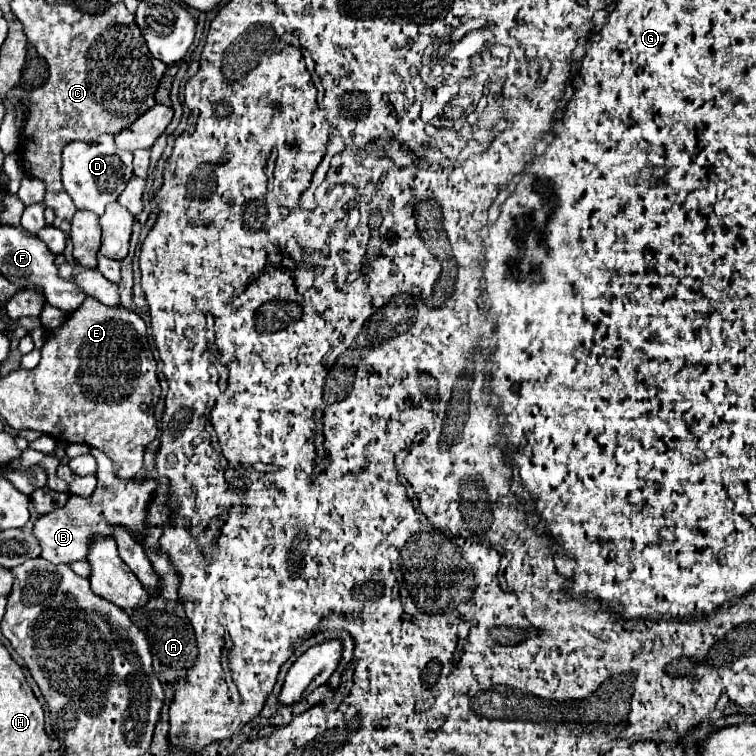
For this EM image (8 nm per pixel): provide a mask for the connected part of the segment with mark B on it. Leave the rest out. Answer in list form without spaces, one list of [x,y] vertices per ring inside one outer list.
[[[91,447],[90,452],[96,462],[100,462],[98,486],[96,486],[94,494],[88,498],[70,496],[62,508],[58,508],[56,512],[48,512],[48,514],[40,516],[32,528],[36,540],[40,542],[40,550],[42,550],[40,556],[52,564],[62,564],[62,562],[70,564],[74,560],[86,560],[86,548],[88,548],[90,538],[94,534],[110,536],[112,524],[126,526],[132,536],[144,532],[146,508],[148,508],[148,502],[152,500],[152,494],[156,490],[156,482],[152,482],[152,480],[142,482],[142,484],[132,482],[132,480],[124,482],[124,480],[116,478],[114,464],[102,452],[98,452],[93,447]]]

